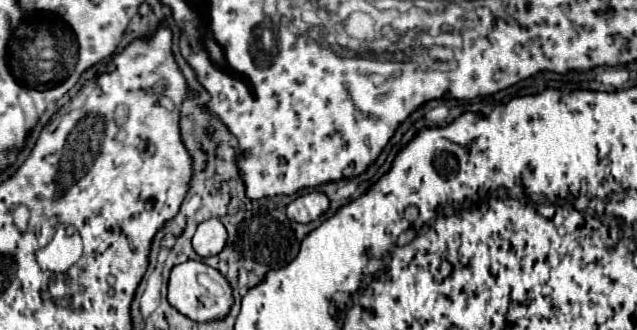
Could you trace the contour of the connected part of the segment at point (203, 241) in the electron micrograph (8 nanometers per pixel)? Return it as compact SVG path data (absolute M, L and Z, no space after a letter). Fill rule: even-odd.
M210 218L210 220L202 222L194 234L192 246L194 246L196 254L200 254L202 258L220 254L226 246L226 228L222 226L222 222L218 218Z

